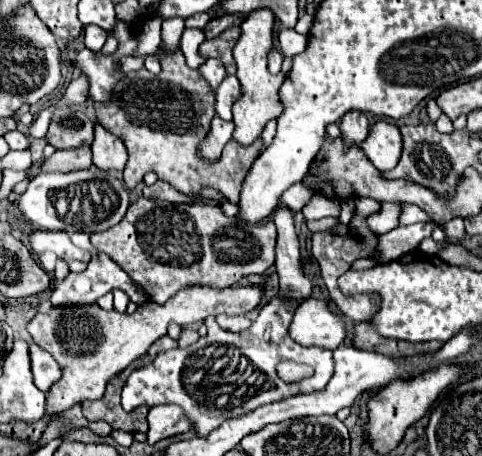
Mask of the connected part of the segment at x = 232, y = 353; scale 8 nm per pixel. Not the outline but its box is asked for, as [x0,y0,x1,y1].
[121,296,333,436]

